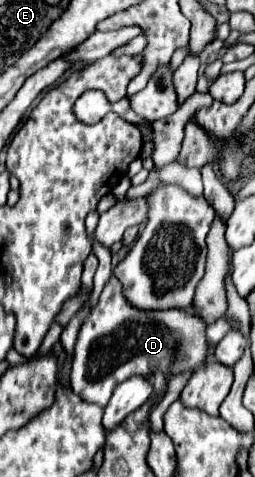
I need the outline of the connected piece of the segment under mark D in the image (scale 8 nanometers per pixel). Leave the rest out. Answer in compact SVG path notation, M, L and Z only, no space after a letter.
M115 277L109 279L105 285L97 307L91 311L91 315L83 321L79 329L79 337L75 343L75 355L73 355L73 367L71 367L71 389L75 395L89 403L97 403L105 407L119 383L133 375L153 375L153 371L159 367L163 373L169 371L169 363L175 365L173 375L195 369L203 365L207 357L207 337L201 335L201 323L193 319L193 315L187 315L181 309L169 309L169 311L137 311L129 303L125 303L125 297L121 293L121 283L117 283Z

